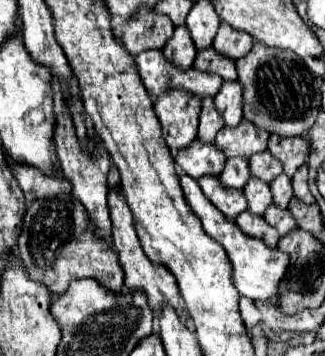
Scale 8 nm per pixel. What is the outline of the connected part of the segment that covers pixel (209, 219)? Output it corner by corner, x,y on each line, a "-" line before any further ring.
182,176
182,190
184,196
190,204
190,208
194,210
194,214
200,218
204,230
218,242
224,246
226,254
230,256
232,262
232,282
236,286
236,290
240,292
240,296
246,296
250,300
270,300
278,294
278,286
286,274
286,268
290,264
290,256
278,248
268,248
262,240
256,240
248,234
244,234
236,222
228,220
222,212
218,212
218,208
212,202
206,202
206,196
202,194
198,182
190,176

